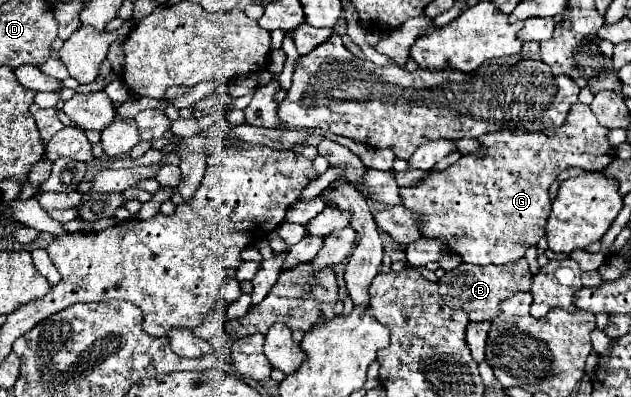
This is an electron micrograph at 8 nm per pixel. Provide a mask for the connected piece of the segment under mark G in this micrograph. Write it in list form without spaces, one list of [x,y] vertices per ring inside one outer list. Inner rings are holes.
[[[576,104],[568,112],[568,118],[562,126],[562,132],[544,134],[512,134],[512,132],[496,132],[488,136],[477,138],[482,142],[482,155],[466,154],[460,156],[458,162],[448,166],[442,172],[428,172],[428,176],[410,188],[400,188],[400,196],[404,198],[404,206],[418,216],[420,234],[426,238],[436,238],[444,242],[444,246],[458,254],[462,262],[470,264],[508,264],[516,262],[524,256],[530,246],[536,246],[538,240],[544,236],[546,220],[550,214],[550,184],[558,178],[558,174],[566,168],[578,166],[590,172],[604,170],[612,158],[614,148],[606,140],[608,128],[594,124],[596,116],[592,114],[590,106]]]

